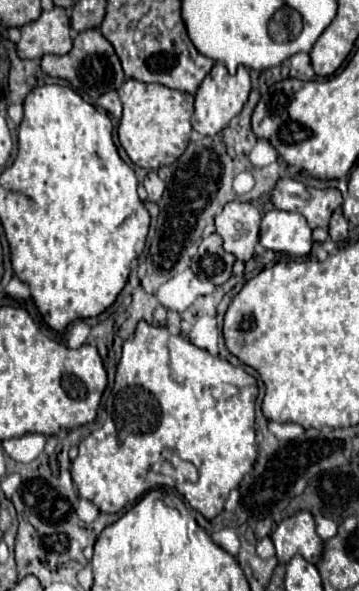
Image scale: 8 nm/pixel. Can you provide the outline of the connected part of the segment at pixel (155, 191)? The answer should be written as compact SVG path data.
M149 172L147 178L145 178L145 182L143 182L143 186L145 186L145 190L147 190L147 200L151 200L151 202L157 202L157 200L161 198L163 190L165 190L165 184L163 184L163 180L157 176L157 172Z

